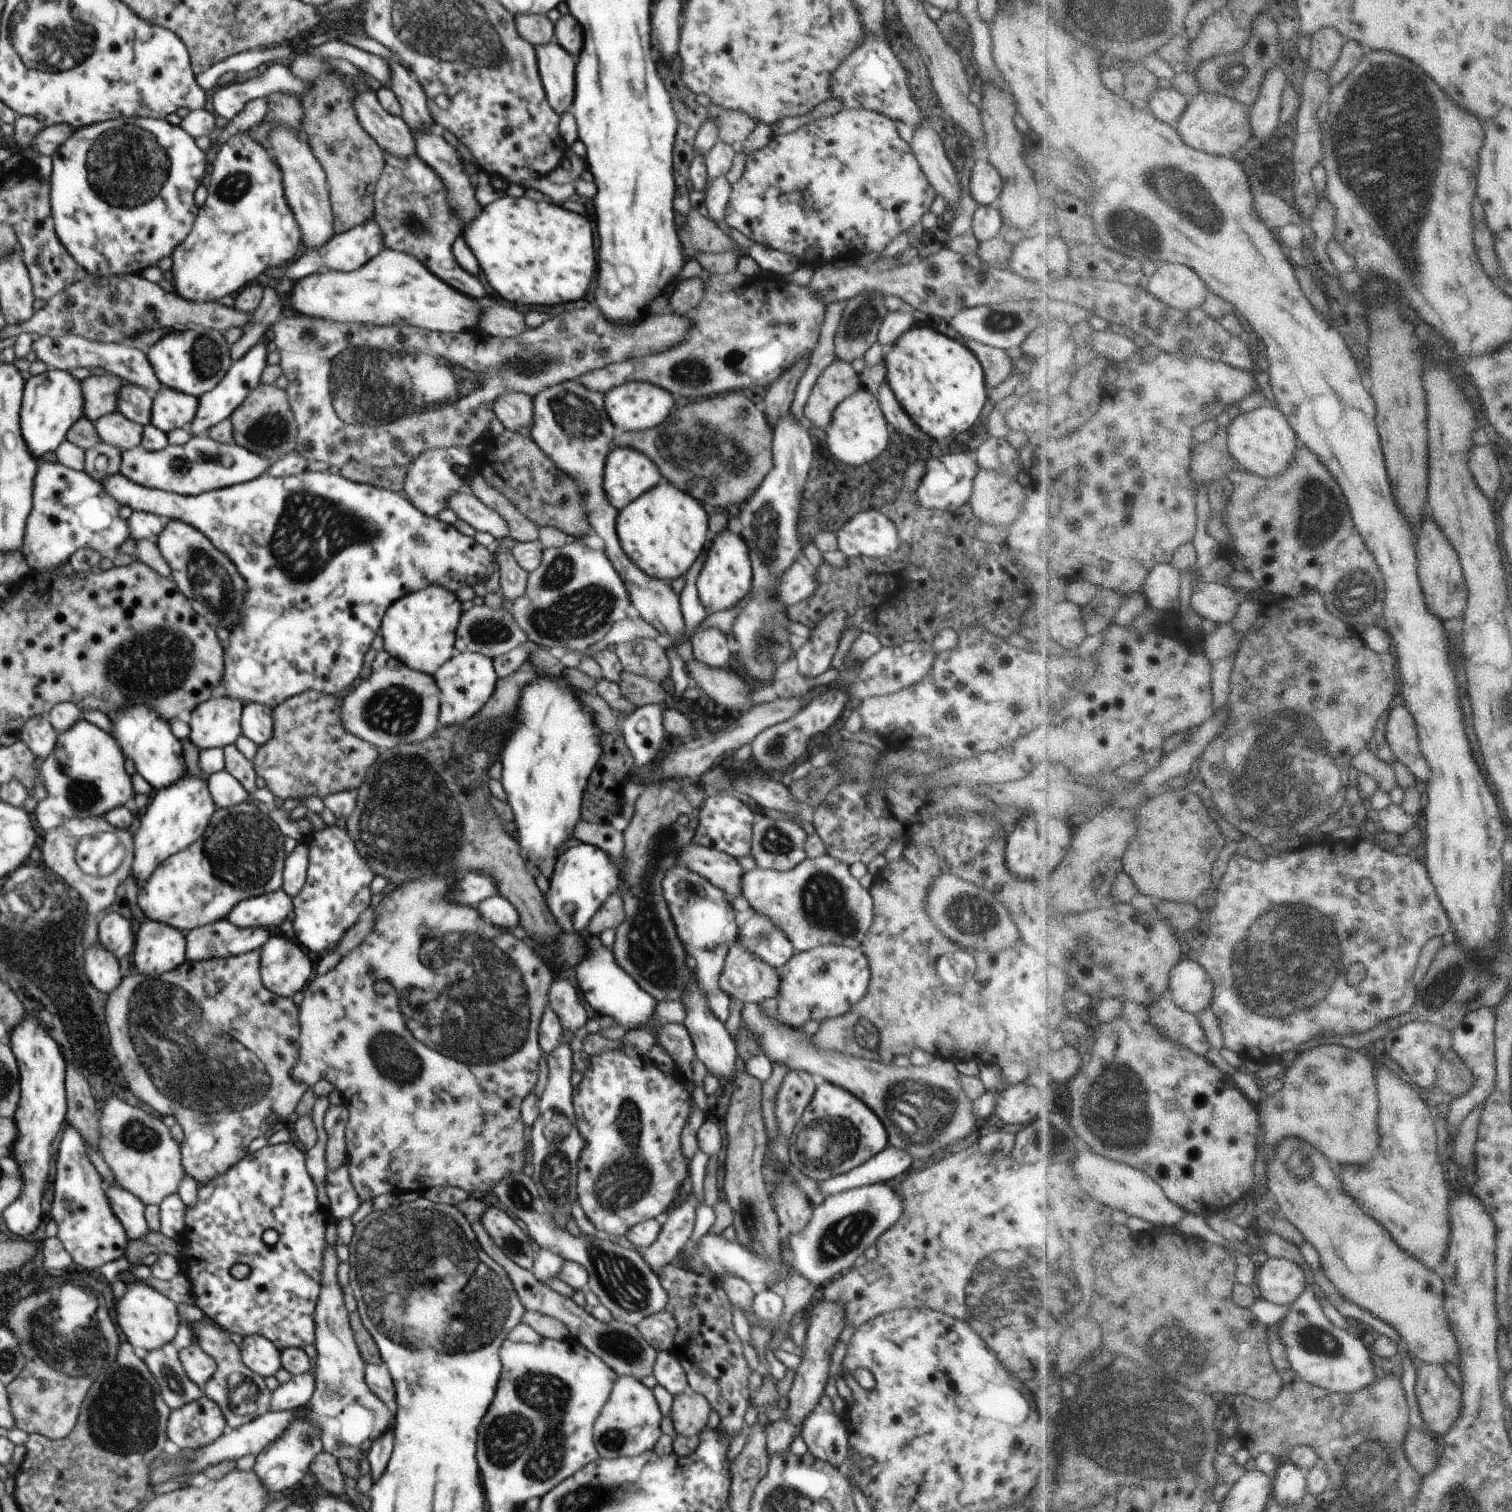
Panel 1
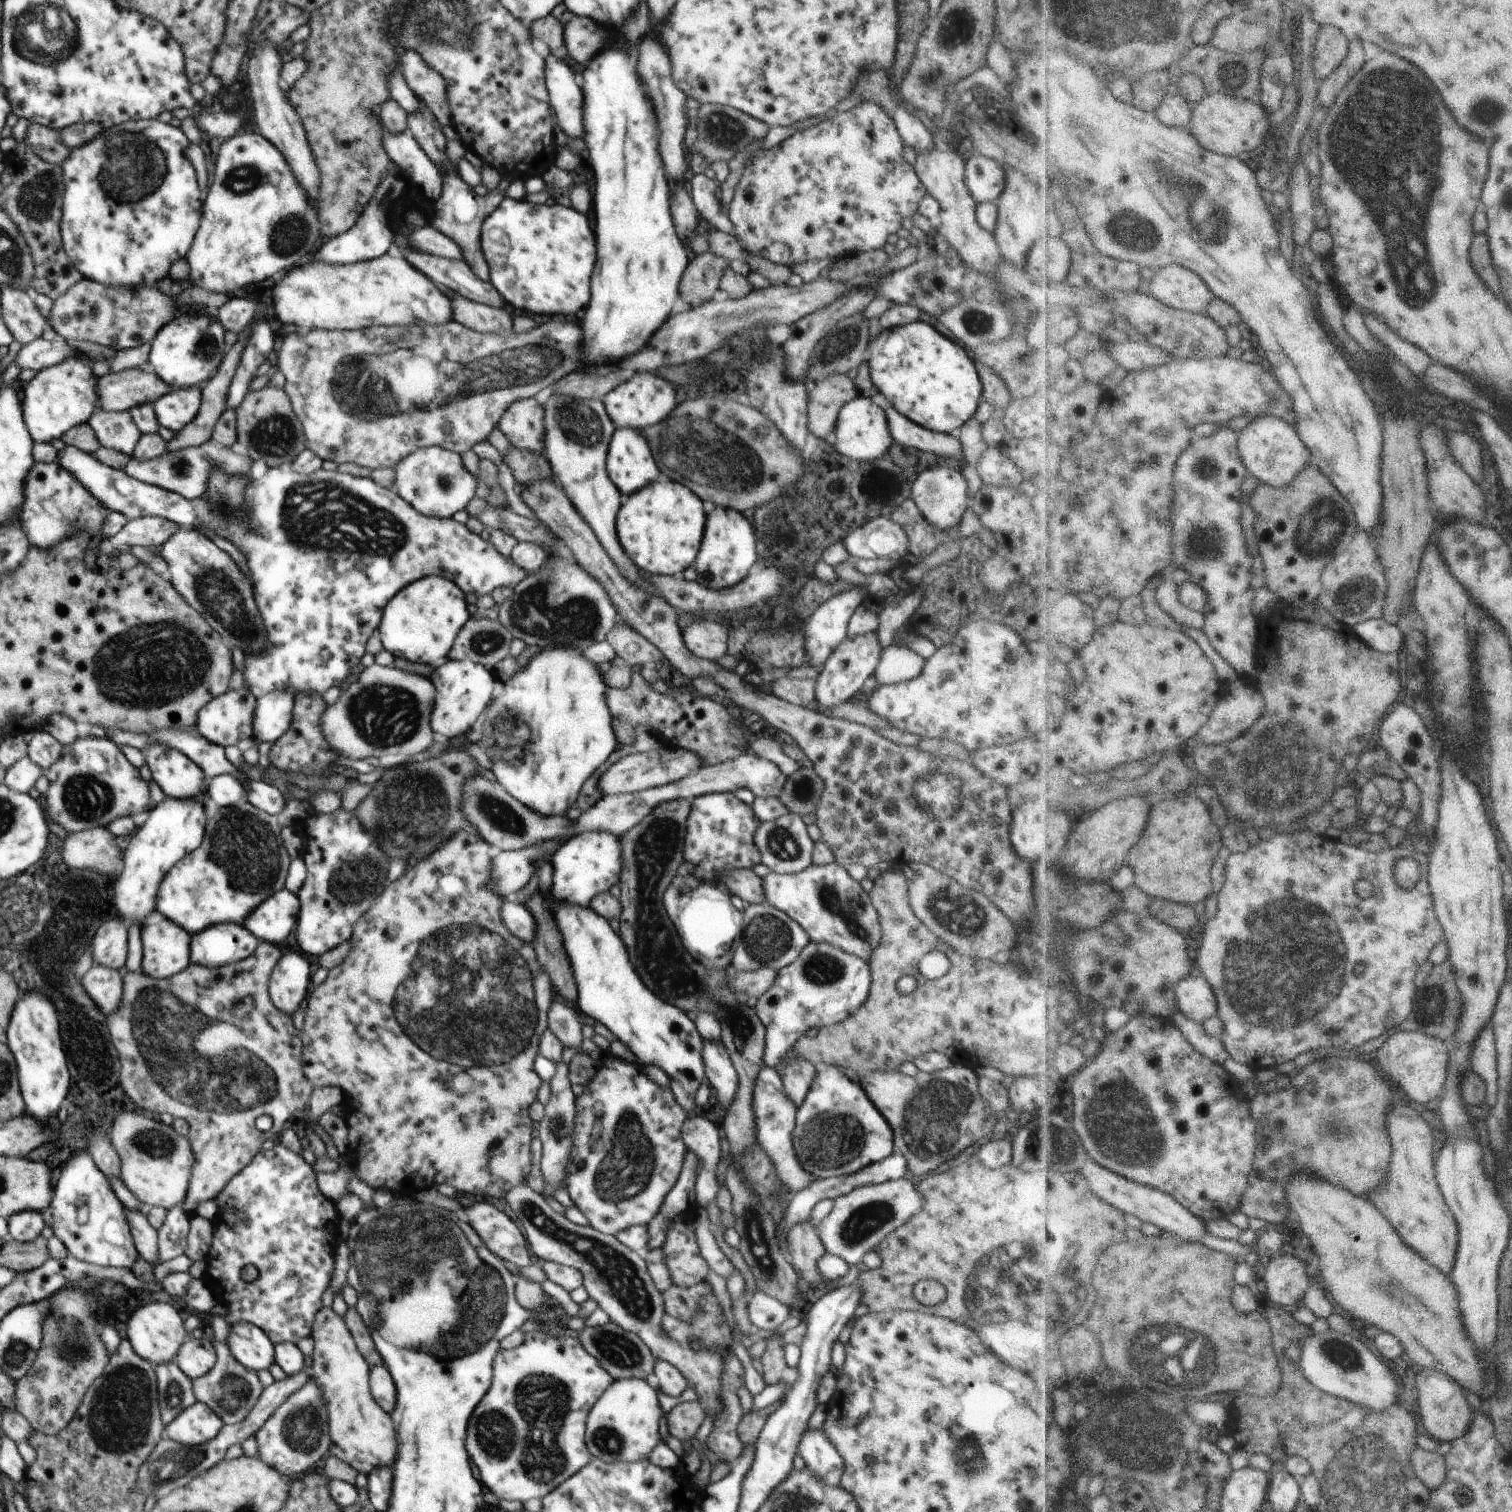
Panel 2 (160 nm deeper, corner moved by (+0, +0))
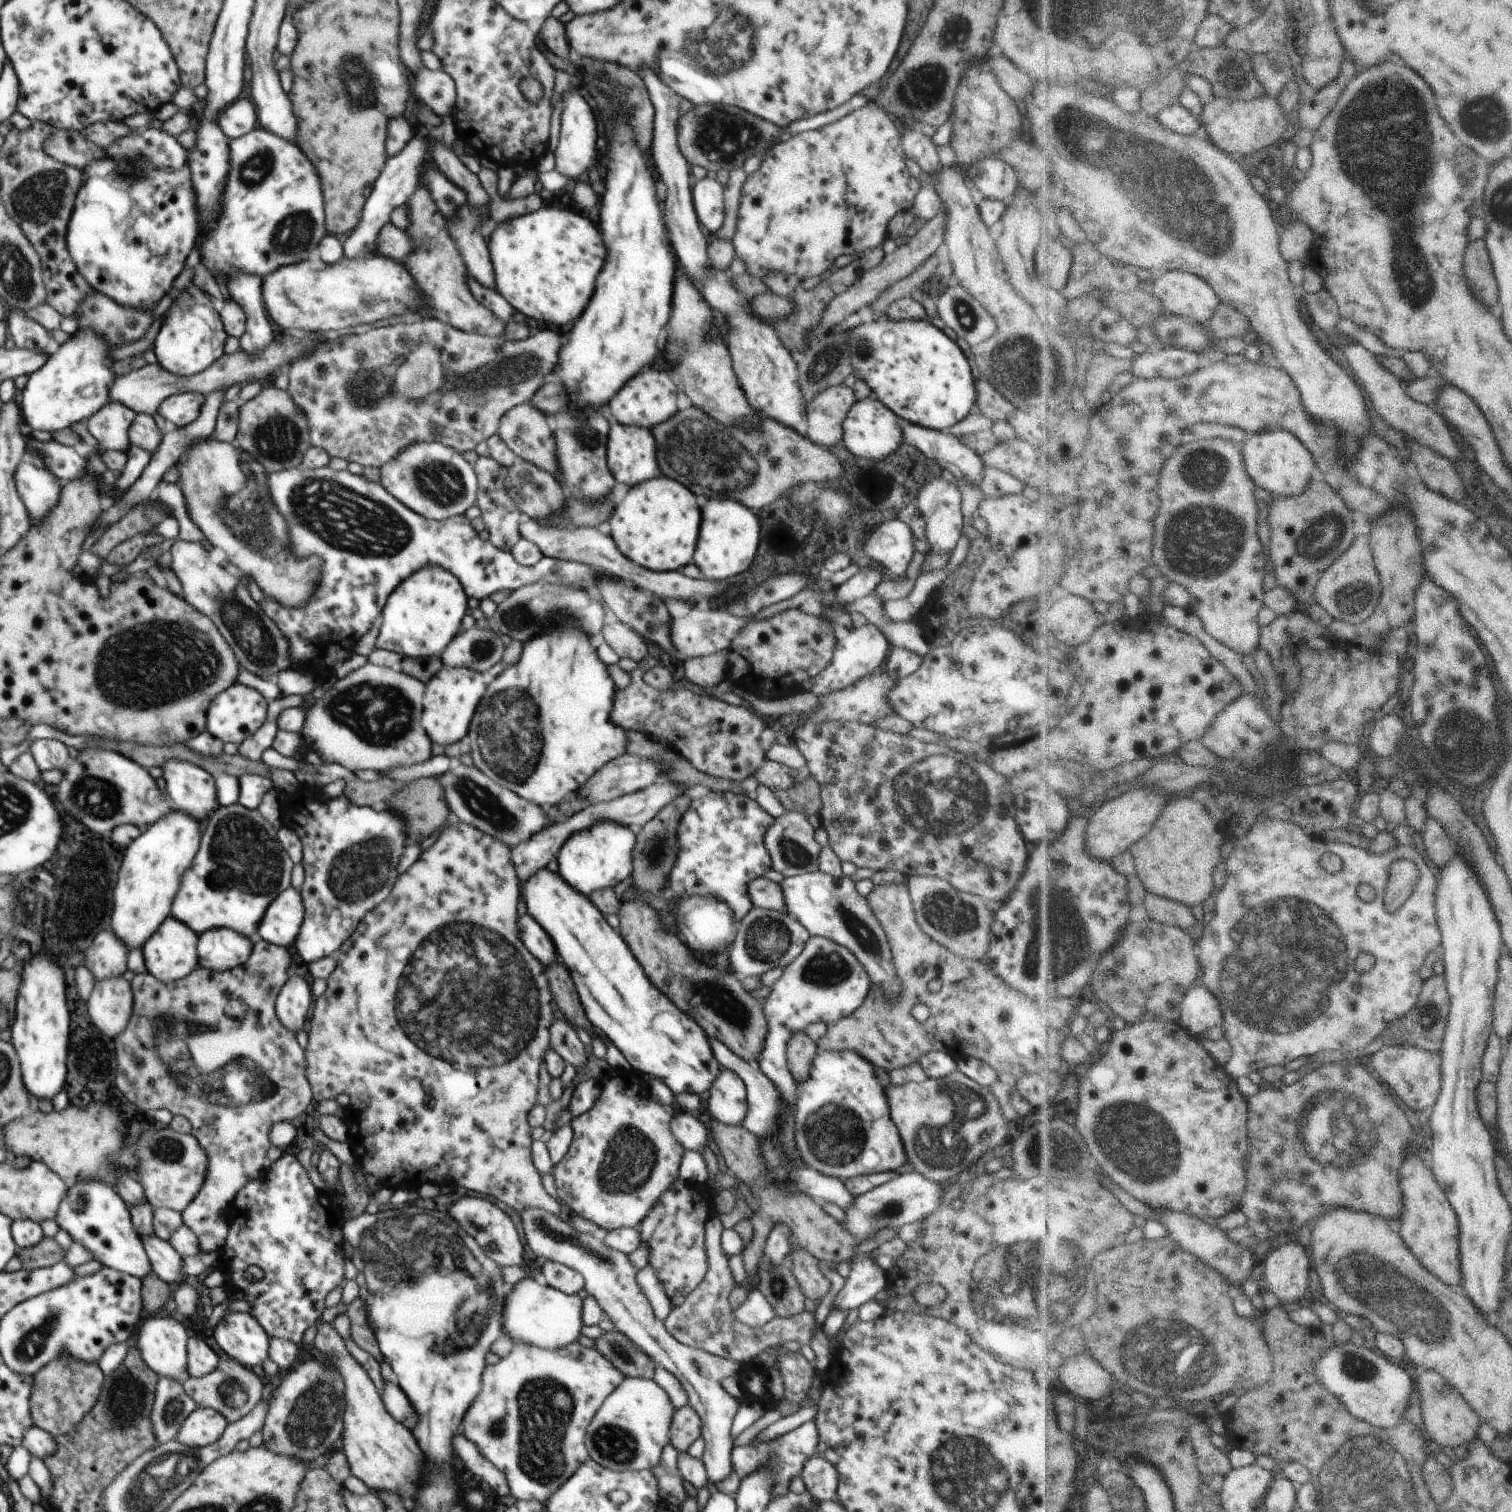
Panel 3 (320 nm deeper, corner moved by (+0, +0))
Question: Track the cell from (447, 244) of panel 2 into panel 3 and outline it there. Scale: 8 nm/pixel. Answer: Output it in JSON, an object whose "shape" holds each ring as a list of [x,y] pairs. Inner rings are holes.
{"shape":[[[391,222],[380,230],[378,240],[376,240],[376,254],[382,254],[386,258],[401,262],[410,256],[412,250],[414,250],[414,242],[410,240],[410,236],[396,228]]]}

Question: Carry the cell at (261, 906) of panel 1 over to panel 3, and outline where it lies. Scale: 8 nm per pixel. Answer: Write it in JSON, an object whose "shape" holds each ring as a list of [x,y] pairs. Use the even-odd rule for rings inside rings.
{"shape":[[[289,887],[272,900],[260,920],[258,934],[265,942],[284,946],[294,945],[305,918],[301,892]]]}

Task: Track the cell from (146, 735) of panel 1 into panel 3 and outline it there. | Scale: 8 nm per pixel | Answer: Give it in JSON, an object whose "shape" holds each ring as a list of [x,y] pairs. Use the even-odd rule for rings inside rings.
{"shape":[[[168,760],[162,764],[166,792],[176,804],[176,810],[188,812],[190,818],[210,819],[219,808],[215,778],[192,762]]]}

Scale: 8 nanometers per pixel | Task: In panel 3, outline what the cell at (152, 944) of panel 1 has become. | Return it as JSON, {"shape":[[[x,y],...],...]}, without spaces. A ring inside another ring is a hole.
{"shape":[[[173,917],[166,918],[156,933],[152,934],[152,937],[148,938],[148,941],[144,942],[144,946],[142,946],[141,950],[147,973],[164,983],[180,981],[180,978],[185,978],[191,974],[192,970],[199,967],[196,950],[198,938],[199,936],[186,924]]]}

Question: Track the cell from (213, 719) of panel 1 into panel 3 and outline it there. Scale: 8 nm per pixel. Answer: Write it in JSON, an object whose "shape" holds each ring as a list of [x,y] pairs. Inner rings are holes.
{"shape":[[[233,683],[212,700],[212,705],[206,714],[206,732],[212,737],[218,738],[222,744],[240,745],[244,740],[252,738],[256,730],[264,725],[267,718],[267,707],[268,701],[260,692],[244,686],[244,684]]]}

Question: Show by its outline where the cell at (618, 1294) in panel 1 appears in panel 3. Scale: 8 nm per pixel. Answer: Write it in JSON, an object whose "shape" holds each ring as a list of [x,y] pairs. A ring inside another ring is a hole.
{"shape":[[[528,1208],[521,1213],[521,1216],[526,1232],[524,1240],[526,1240],[534,1254],[548,1261],[568,1266],[568,1268],[572,1268],[572,1270],[578,1272],[584,1278],[586,1292],[590,1296],[593,1296],[596,1302],[600,1304],[603,1314],[610,1318],[610,1321],[614,1323],[618,1331],[624,1334],[639,1350],[650,1356],[658,1367],[668,1370],[668,1372],[678,1378],[680,1385],[686,1390],[689,1406],[698,1414],[701,1421],[701,1436],[706,1444],[701,1460],[704,1462],[707,1478],[713,1483],[724,1480],[733,1470],[731,1451],[734,1445],[731,1436],[731,1427],[739,1408],[739,1400],[726,1392],[722,1387],[722,1381],[724,1378],[737,1377],[740,1363],[677,1342],[668,1333],[663,1322],[654,1315],[654,1310],[648,1298],[644,1296],[644,1292],[638,1286],[636,1274],[639,1271],[630,1262],[628,1255],[622,1254],[622,1252],[618,1252],[618,1250],[614,1250],[610,1246],[606,1246],[604,1242],[598,1240],[598,1238],[594,1238],[590,1233],[583,1234],[574,1230],[570,1223],[566,1224],[559,1216],[550,1214],[546,1210]]]}

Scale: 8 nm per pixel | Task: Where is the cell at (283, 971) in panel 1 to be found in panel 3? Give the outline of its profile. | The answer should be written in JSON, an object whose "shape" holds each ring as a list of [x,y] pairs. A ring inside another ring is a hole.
{"shape":[[[290,975],[280,988],[275,1003],[278,1019],[288,1030],[297,1033],[304,1028],[308,1010],[312,1006],[312,992],[306,977]]]}

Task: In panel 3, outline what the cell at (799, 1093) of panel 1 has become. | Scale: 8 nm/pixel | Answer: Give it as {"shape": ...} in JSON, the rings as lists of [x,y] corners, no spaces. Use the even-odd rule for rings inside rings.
{"shape":[[[804,1032],[796,1033],[788,1040],[787,1062],[792,1077],[797,1086],[808,1080],[812,1060],[817,1054],[816,1043]]]}

